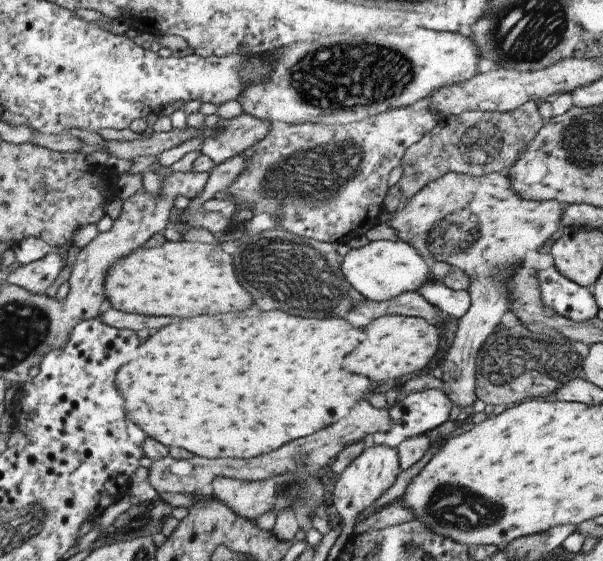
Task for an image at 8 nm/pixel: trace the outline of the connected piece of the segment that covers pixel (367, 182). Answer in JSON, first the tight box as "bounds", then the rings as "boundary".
{"bounds":[227,103,442,244],"boundary":[[[423,103],[421,106],[410,106],[404,107],[394,110],[389,110],[388,112],[383,112],[382,114],[376,115],[375,117],[370,117],[364,119],[363,121],[355,122],[354,124],[347,125],[323,125],[323,124],[300,124],[300,126],[295,124],[288,124],[287,122],[282,122],[278,120],[278,122],[274,123],[274,128],[272,128],[272,132],[270,132],[270,136],[266,138],[266,140],[262,140],[262,142],[258,142],[256,146],[252,146],[252,148],[248,148],[242,156],[246,156],[248,160],[250,160],[250,164],[248,164],[248,168],[246,168],[246,172],[230,186],[230,190],[227,192],[230,193],[229,200],[234,204],[234,206],[241,205],[243,209],[249,209],[251,212],[256,214],[268,213],[273,216],[277,216],[280,218],[280,225],[283,225],[289,231],[278,230],[276,228],[271,228],[269,230],[265,230],[258,234],[254,234],[249,236],[246,240],[244,238],[241,239],[241,244],[257,242],[260,239],[281,239],[284,242],[325,242],[325,243],[348,243],[352,238],[364,236],[364,234],[368,234],[376,224],[383,222],[383,206],[384,202],[386,202],[386,196],[388,196],[388,192],[390,192],[390,174],[398,168],[398,166],[402,165],[404,162],[404,158],[408,154],[408,151],[412,146],[419,142],[420,139],[423,138],[424,135],[427,135],[428,132],[431,131],[436,124],[439,123],[439,120],[442,117],[438,112],[430,112],[428,107]]]}

